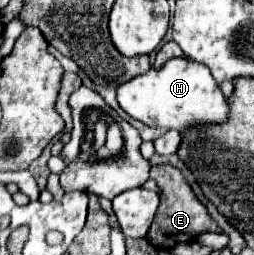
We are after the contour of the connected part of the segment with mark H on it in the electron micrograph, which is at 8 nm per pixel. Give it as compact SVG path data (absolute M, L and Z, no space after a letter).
M187 56L171 58L161 68L151 66L145 74L121 84L117 88L117 102L131 118L151 128L177 130L181 134L199 124L225 124L229 120L227 98L209 68Z

